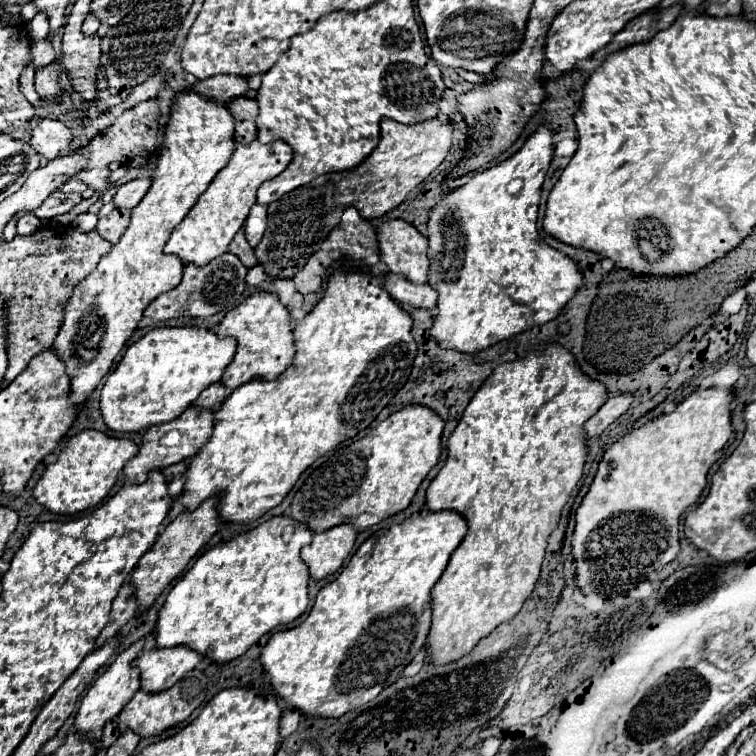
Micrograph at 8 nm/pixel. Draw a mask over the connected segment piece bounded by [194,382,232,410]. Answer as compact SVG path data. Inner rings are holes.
M220 382L218 384L210 384L210 388L206 388L206 392L202 392L202 396L198 396L198 400L194 402L196 406L202 406L202 408L212 408L212 410L218 410L218 406L228 398L232 390L222 386Z

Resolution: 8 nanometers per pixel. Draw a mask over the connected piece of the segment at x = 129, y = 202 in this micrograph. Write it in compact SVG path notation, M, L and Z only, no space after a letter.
M136 178L122 184L114 196L116 208L134 208L150 188L150 178Z

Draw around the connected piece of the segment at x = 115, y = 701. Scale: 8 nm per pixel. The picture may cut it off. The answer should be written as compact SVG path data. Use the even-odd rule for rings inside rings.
M148 634L136 642L132 642L126 650L122 650L116 660L106 668L106 672L90 686L90 690L86 692L82 704L80 704L80 710L76 714L76 730L78 732L84 732L92 738L98 740L98 746L100 746L100 736L102 736L102 728L108 720L112 720L122 708L124 704L134 696L134 692L138 692L138 668L134 668L134 658L140 656L144 650L148 650L152 646L152 642L156 642L156 636L154 634Z

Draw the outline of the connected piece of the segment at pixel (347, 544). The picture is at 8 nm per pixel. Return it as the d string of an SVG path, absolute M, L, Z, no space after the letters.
M338 524L326 532L314 534L312 542L302 548L302 560L314 580L334 574L348 558L356 540L356 530L350 524Z

